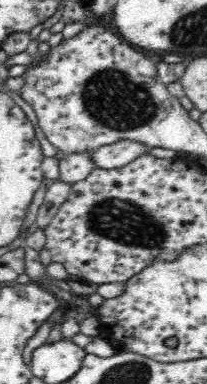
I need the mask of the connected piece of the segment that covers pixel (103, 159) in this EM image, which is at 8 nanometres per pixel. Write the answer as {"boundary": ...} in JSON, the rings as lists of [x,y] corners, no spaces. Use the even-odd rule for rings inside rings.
{"boundary":[[[123,140],[119,143],[98,147],[91,152],[91,160],[93,160],[95,168],[115,169],[131,163],[131,160],[137,159],[139,155],[143,155],[147,151],[147,146],[143,144]]]}

